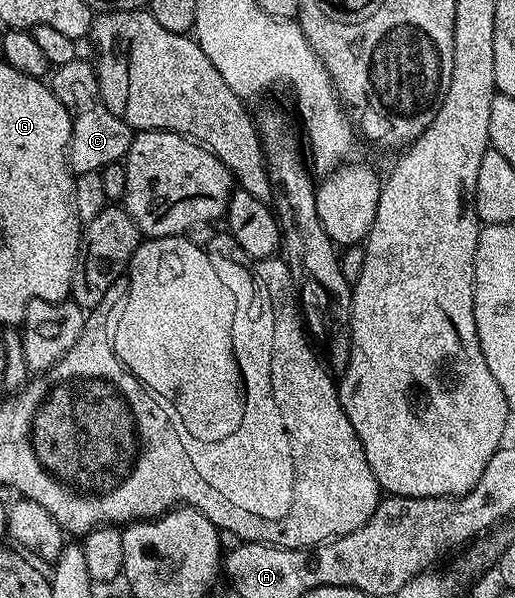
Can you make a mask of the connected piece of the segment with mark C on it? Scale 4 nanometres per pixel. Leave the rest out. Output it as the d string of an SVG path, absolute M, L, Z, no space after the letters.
M77 56L69 64L54 67L49 85L57 100L65 104L72 116L71 145L67 147L67 161L71 163L75 174L103 171L107 165L127 157L133 131L122 118L109 112L104 104L99 91L99 77L95 75L95 67L90 61L86 62L83 56Z

